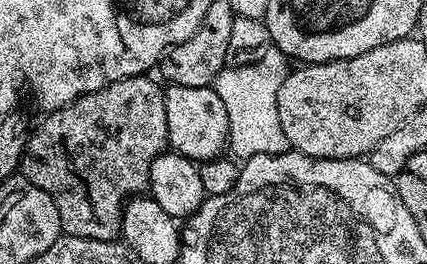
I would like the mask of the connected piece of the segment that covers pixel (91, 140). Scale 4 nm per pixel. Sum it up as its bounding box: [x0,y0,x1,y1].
[21,74,170,240]

